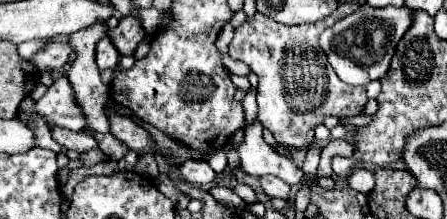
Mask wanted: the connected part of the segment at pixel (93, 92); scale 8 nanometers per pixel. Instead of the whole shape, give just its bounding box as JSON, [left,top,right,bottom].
[67,22,109,132]

